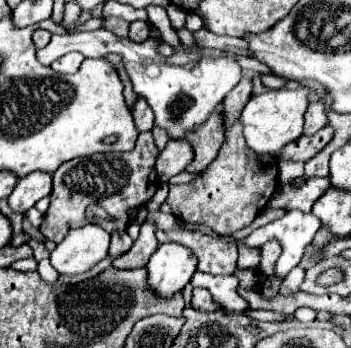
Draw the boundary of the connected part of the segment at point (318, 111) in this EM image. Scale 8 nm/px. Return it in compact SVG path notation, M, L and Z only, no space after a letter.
M323 100L309 104L307 112L305 112L305 134L315 134L317 130L321 130L327 124L327 116L323 110Z

